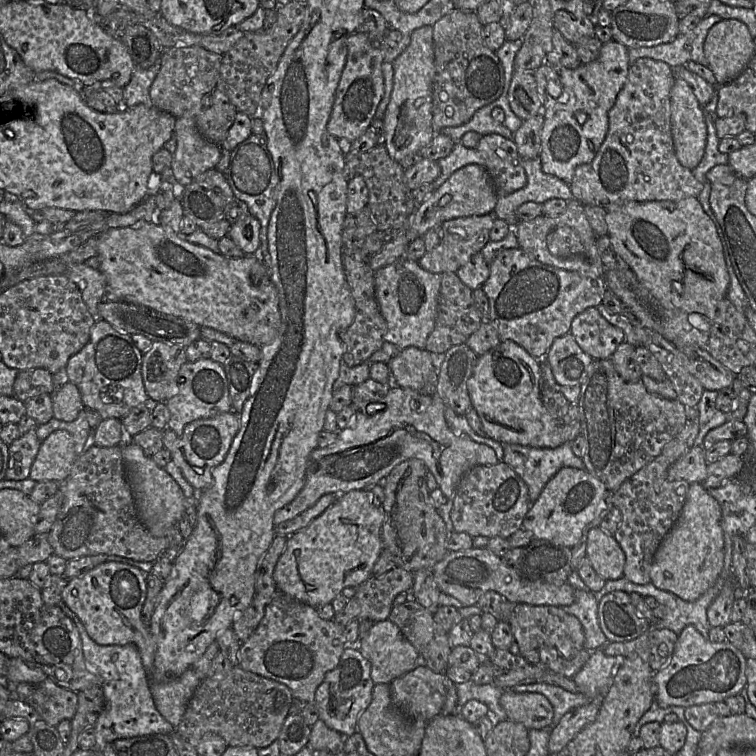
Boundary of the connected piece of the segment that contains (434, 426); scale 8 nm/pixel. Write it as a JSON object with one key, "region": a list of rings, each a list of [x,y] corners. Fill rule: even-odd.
{"region":[[[393,384],[384,402],[370,405],[369,408],[367,411],[357,411],[351,423],[338,430],[338,438],[333,445],[317,447],[312,451],[307,464],[305,485],[291,503],[275,512],[275,526],[295,518],[312,507],[325,494],[340,495],[349,491],[370,489],[382,482],[395,466],[409,459],[424,462],[428,471],[435,477],[438,488],[448,500],[453,499],[459,481],[471,468],[499,463],[491,447],[473,441],[467,434],[455,434],[449,428],[444,414],[446,405],[436,393],[425,395],[409,387]]]}

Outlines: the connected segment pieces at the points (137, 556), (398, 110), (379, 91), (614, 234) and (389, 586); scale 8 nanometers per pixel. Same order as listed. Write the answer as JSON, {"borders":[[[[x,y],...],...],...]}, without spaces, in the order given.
{"borders":[[[[93,445],[91,448],[89,448],[87,451],[83,452],[81,455],[77,456],[77,459],[72,465],[71,471],[69,475],[66,477],[66,479],[62,482],[59,483],[59,491],[63,493],[64,500],[62,507],[56,517],[56,520],[48,532],[48,541],[53,549],[53,554],[56,554],[66,560],[71,560],[75,558],[80,558],[82,556],[91,556],[91,555],[97,555],[97,554],[105,554],[105,555],[117,555],[117,556],[122,556],[125,558],[131,558],[136,561],[146,561],[146,562],[155,562],[158,558],[161,552],[164,550],[177,546],[181,542],[186,541],[180,532],[179,526],[173,526],[170,528],[167,532],[166,535],[162,537],[155,537],[151,535],[148,530],[145,528],[145,526],[141,523],[134,497],[126,476],[126,471],[125,471],[125,466],[124,466],[124,461],[122,458],[122,452],[121,452],[121,445],[118,446],[113,446],[113,447],[101,447],[101,446],[96,446]]],[[[433,26],[416,29],[407,48],[393,61],[394,83],[384,118],[385,147],[400,162],[428,146],[436,134],[432,127],[432,92],[435,75]]],[[[358,32],[348,37],[347,48],[347,60],[336,90],[332,113],[327,123],[327,131],[337,139],[346,139],[348,142],[352,142],[368,129],[374,119],[376,109],[384,94],[384,78],[382,72],[384,55],[386,49],[392,48],[386,48],[385,45],[373,45],[366,34]]],[[[698,198],[627,202],[618,207],[607,208],[606,223],[616,255],[634,271],[639,281],[664,307],[680,309],[688,315],[702,314],[709,320],[714,318],[717,304],[727,297],[730,277],[726,269],[722,242]]],[[[396,567],[380,577],[370,577],[358,587],[356,598],[360,605],[358,619],[380,622],[387,620],[394,599],[402,592],[412,592],[414,574]]]]}

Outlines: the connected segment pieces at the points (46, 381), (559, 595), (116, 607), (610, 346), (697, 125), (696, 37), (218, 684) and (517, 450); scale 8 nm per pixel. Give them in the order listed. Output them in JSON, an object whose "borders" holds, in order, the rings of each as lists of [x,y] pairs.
{"borders":[[[[44,368],[18,372],[13,384],[13,395],[22,402],[40,394],[52,395],[53,392],[52,374]]],[[[471,548],[449,552],[432,568],[434,579],[441,590],[457,600],[463,607],[474,606],[487,591],[496,591],[512,603],[528,605],[569,606],[575,601],[575,589],[568,583],[553,585],[523,580],[515,567],[506,565],[502,558],[487,548]]],[[[106,561],[82,576],[68,579],[61,593],[61,599],[75,613],[88,635],[97,644],[134,644],[150,677],[156,653],[156,641],[149,626],[141,620],[146,595],[145,573],[129,564]]],[[[589,307],[577,315],[571,325],[572,334],[582,350],[595,359],[609,359],[625,341],[624,332],[609,323],[597,307]]],[[[676,76],[670,98],[674,150],[680,164],[693,170],[702,160],[707,142],[703,106],[686,81]]],[[[718,15],[706,16],[693,30],[682,35],[678,34],[669,43],[653,47],[628,48],[629,64],[633,64],[638,58],[648,57],[666,62],[673,71],[674,68],[686,65],[690,61],[709,66],[704,54],[704,42],[711,27],[720,20],[722,19]]],[[[240,665],[233,666],[226,675],[206,677],[200,683],[190,699],[176,730],[184,737],[193,738],[200,738],[205,733],[212,732],[220,735],[227,745],[232,747],[252,746],[257,749],[265,748],[278,739],[293,702],[294,698],[291,690],[285,684],[245,671]]],[[[571,442],[556,448],[534,448],[518,444],[502,444],[503,462],[525,482],[531,505],[536,502],[547,482],[564,467],[585,469],[581,458],[575,456]]]]}

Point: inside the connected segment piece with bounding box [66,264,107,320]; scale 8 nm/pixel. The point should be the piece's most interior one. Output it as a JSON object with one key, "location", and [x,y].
{"location":[92,284]}

